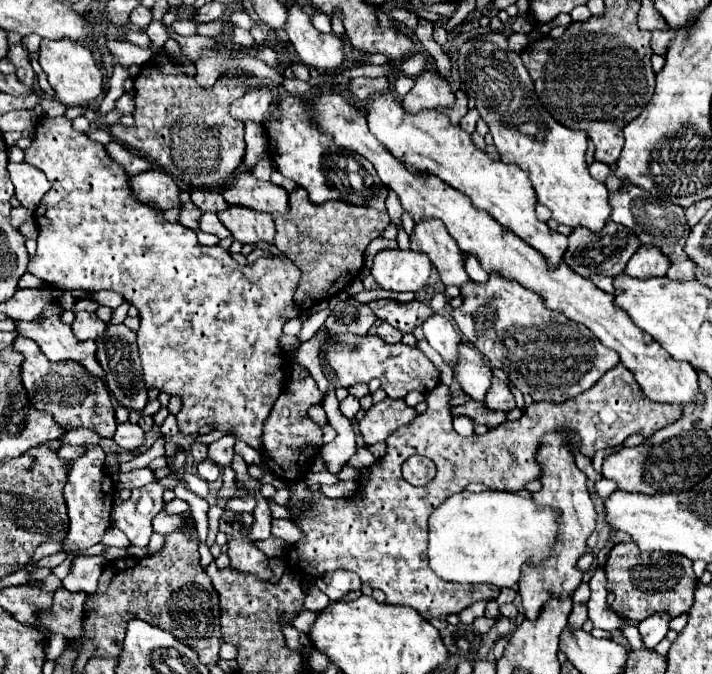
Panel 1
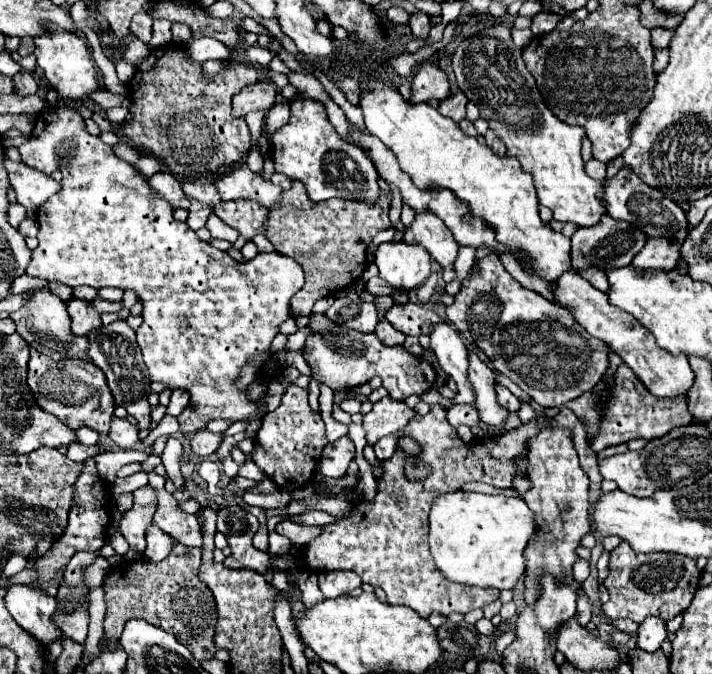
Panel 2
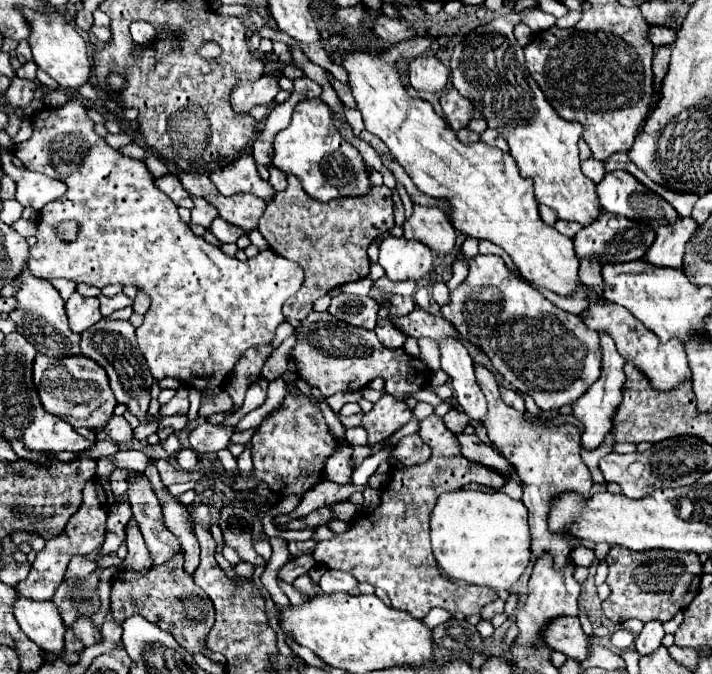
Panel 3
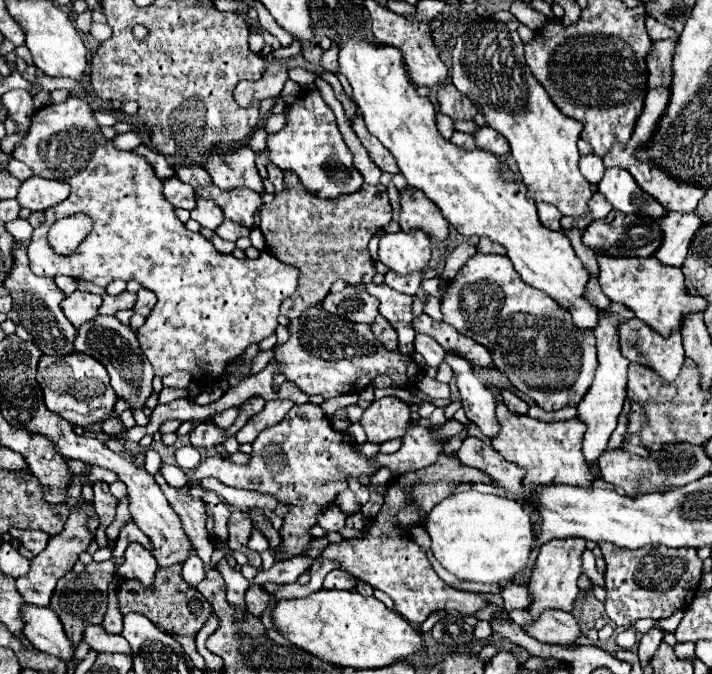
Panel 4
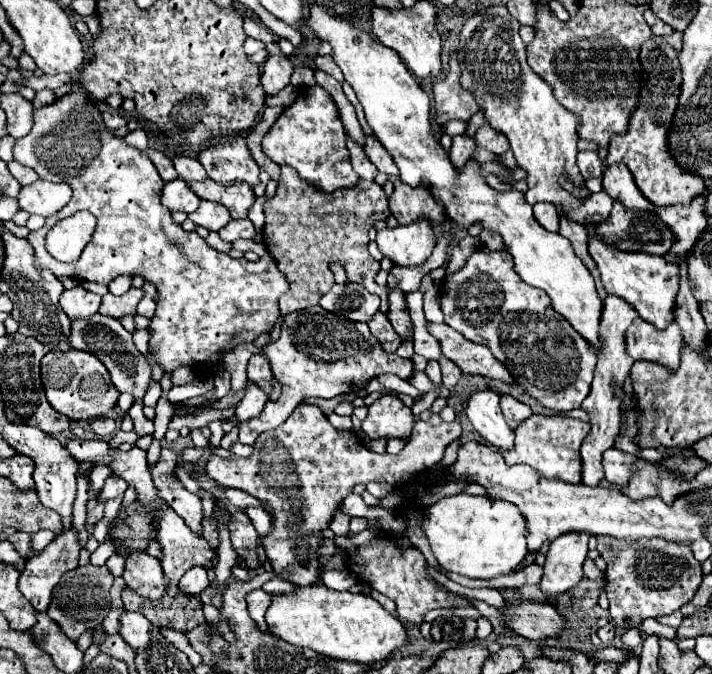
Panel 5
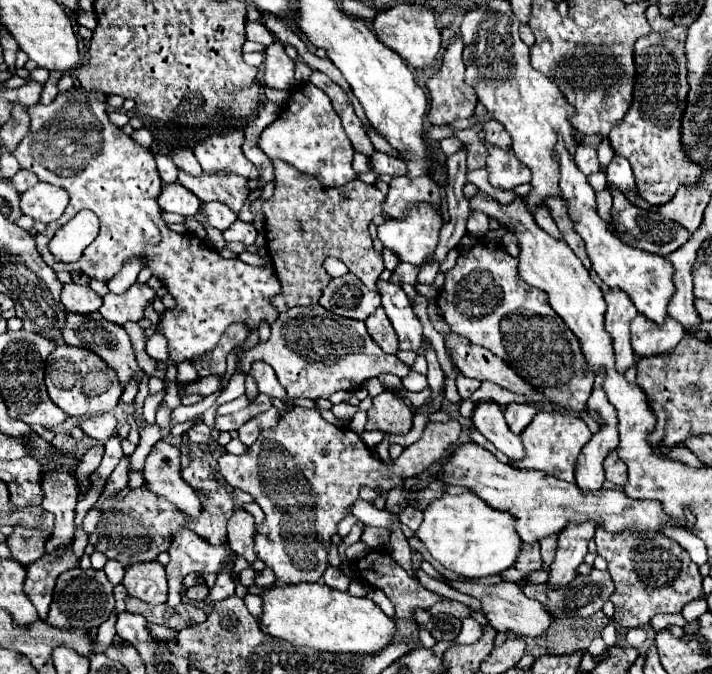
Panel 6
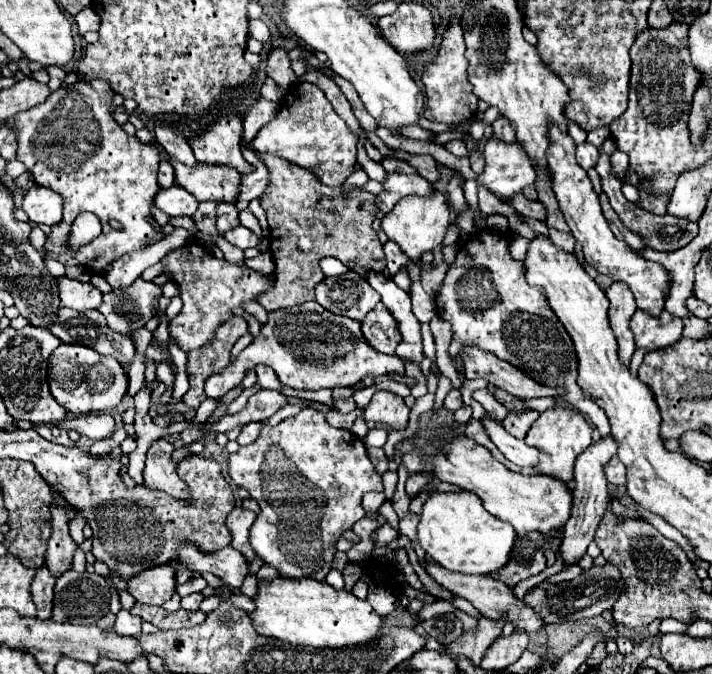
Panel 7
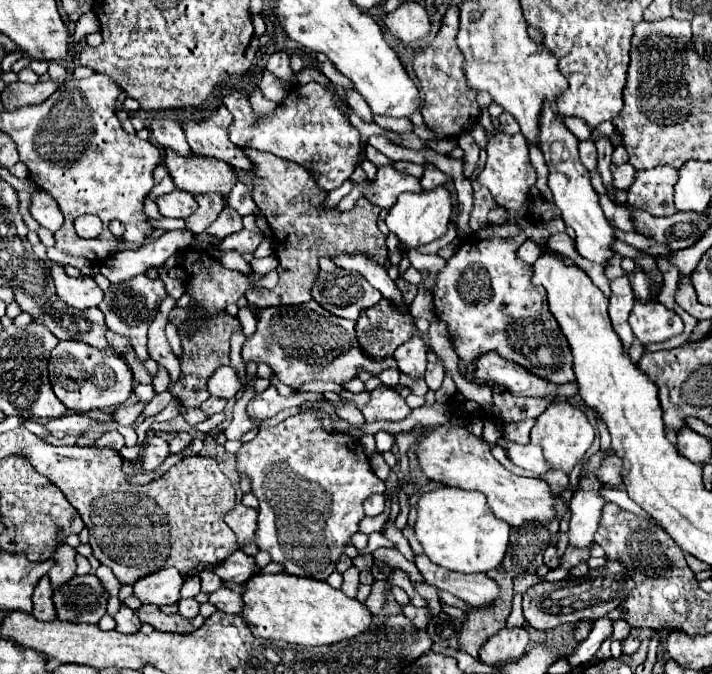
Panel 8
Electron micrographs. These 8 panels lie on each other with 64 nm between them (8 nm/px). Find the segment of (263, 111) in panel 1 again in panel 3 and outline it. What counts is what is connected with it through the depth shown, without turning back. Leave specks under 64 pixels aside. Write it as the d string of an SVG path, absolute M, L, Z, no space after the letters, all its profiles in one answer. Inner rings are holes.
M262 76L254 84L238 84L230 96L236 114L250 112L258 104L272 104L278 94L278 76Z

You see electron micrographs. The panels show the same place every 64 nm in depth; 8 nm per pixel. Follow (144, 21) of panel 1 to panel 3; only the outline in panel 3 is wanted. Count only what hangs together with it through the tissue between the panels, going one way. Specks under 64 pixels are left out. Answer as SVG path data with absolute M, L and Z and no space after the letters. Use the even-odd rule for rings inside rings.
M134 20L130 24L130 32L132 32L134 42L144 44L144 46L148 46L156 38L156 30L148 22L144 22L144 20Z

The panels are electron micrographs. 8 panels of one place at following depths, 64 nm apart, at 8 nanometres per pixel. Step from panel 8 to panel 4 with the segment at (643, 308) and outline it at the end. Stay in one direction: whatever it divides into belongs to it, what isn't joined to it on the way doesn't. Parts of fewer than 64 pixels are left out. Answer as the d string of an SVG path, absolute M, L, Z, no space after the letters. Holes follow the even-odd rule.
M630 318L630 320L626 320L618 326L618 336L620 336L620 352L622 352L624 358L650 368L664 382L674 382L676 380L676 376L680 374L680 370L684 366L684 360L686 360L680 332L672 332L672 336L668 336L668 340L664 340L662 336L656 336L656 332L652 332L652 328L648 328L642 320Z

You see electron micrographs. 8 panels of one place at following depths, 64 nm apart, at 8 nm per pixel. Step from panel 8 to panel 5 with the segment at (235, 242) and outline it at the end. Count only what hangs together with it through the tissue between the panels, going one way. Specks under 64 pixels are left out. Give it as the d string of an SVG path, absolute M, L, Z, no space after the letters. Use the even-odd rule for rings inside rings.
M230 220L230 222L226 224L226 228L222 228L218 234L220 234L222 240L234 242L234 240L238 240L238 238L248 238L248 240L252 240L254 234L256 234L256 230L254 230L254 224L252 224L250 220Z

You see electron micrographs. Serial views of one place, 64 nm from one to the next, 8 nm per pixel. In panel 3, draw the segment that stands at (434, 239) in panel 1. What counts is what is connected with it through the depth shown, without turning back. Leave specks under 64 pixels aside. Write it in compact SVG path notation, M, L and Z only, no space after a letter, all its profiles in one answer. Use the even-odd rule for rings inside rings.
M418 208L404 222L404 238L426 244L436 256L456 256L456 230L438 208Z

